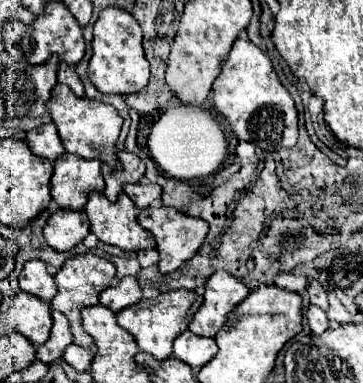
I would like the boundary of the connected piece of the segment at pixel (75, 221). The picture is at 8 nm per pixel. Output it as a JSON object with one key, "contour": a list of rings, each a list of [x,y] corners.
{"contour":[[[58,208],[50,220],[46,222],[44,236],[46,242],[56,252],[68,252],[76,244],[80,244],[88,236],[88,218],[86,212],[66,212],[64,208]]]}

